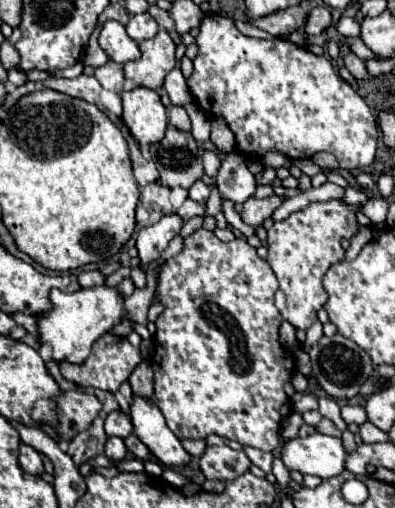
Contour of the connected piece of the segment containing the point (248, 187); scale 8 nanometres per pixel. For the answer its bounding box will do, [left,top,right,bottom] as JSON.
[215,154,257,202]

